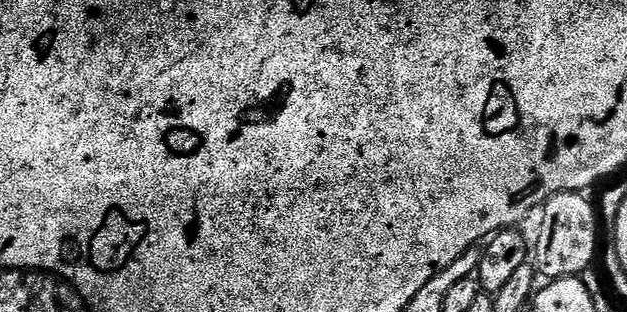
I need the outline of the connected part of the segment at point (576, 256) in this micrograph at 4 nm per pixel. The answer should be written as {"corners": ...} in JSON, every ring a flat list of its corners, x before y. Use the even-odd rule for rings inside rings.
{"corners":[[585,192,557,193,541,206,538,242,532,245,532,264,546,279,577,277,594,261,598,253,598,213]]}

